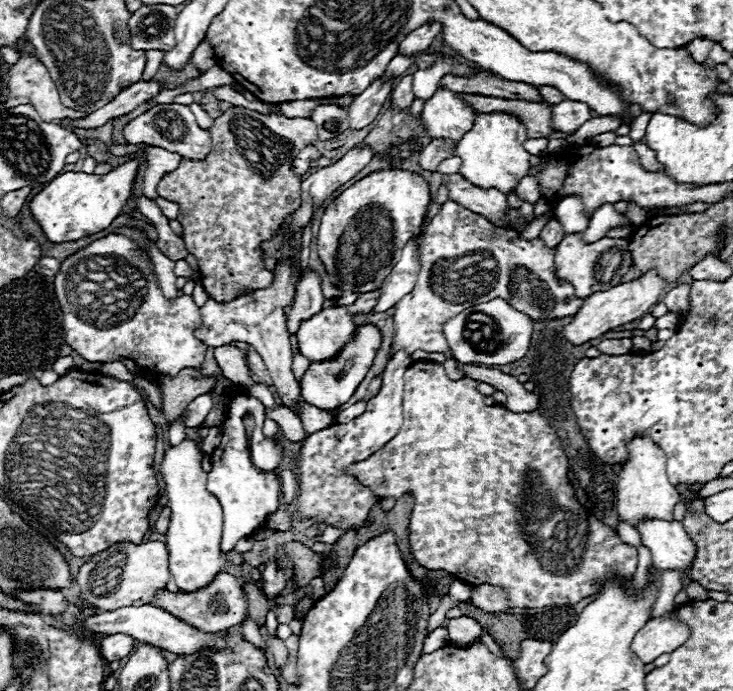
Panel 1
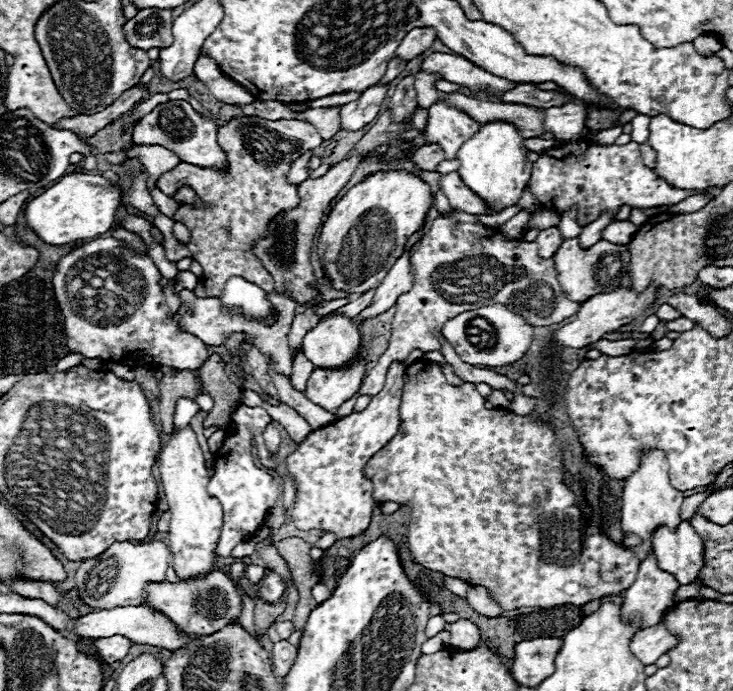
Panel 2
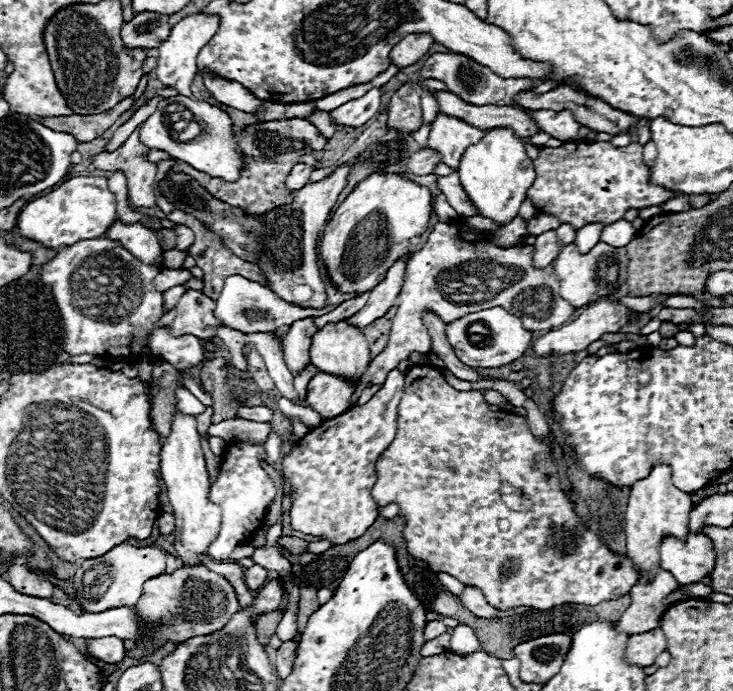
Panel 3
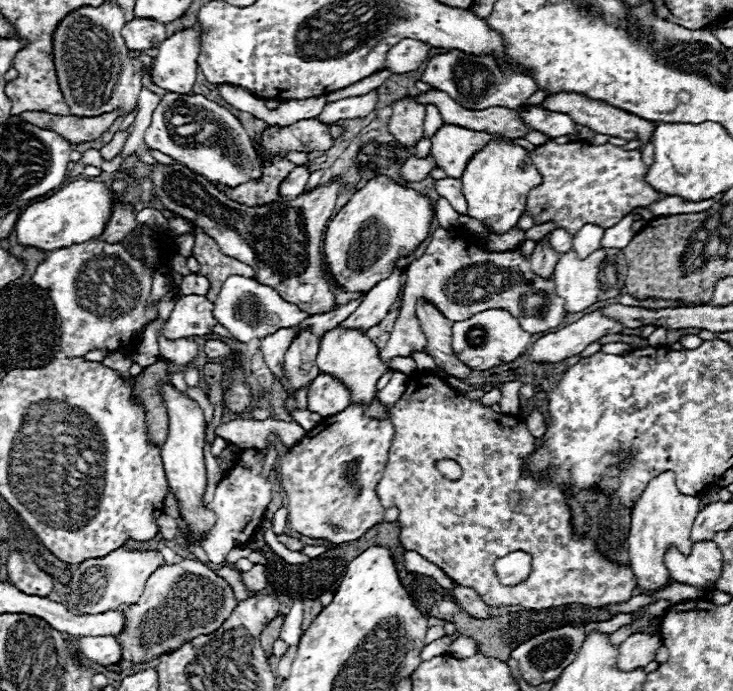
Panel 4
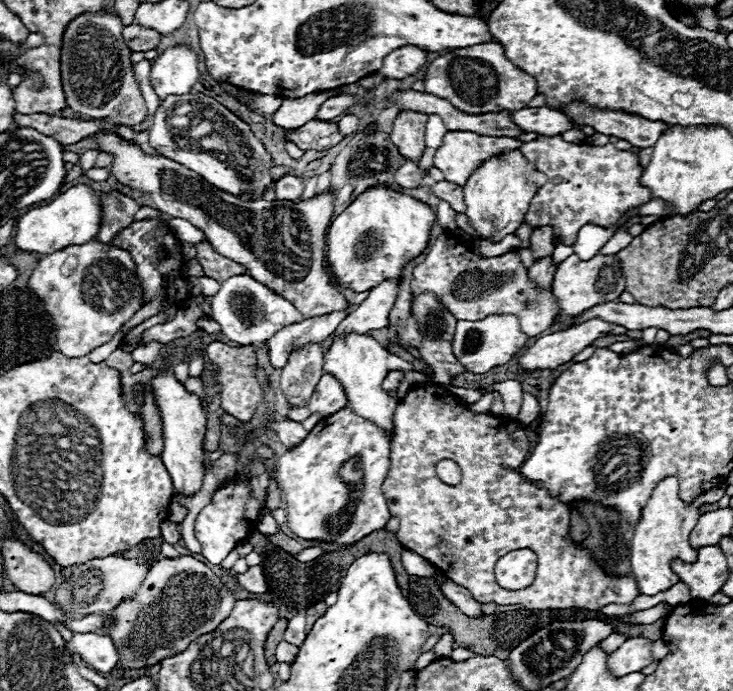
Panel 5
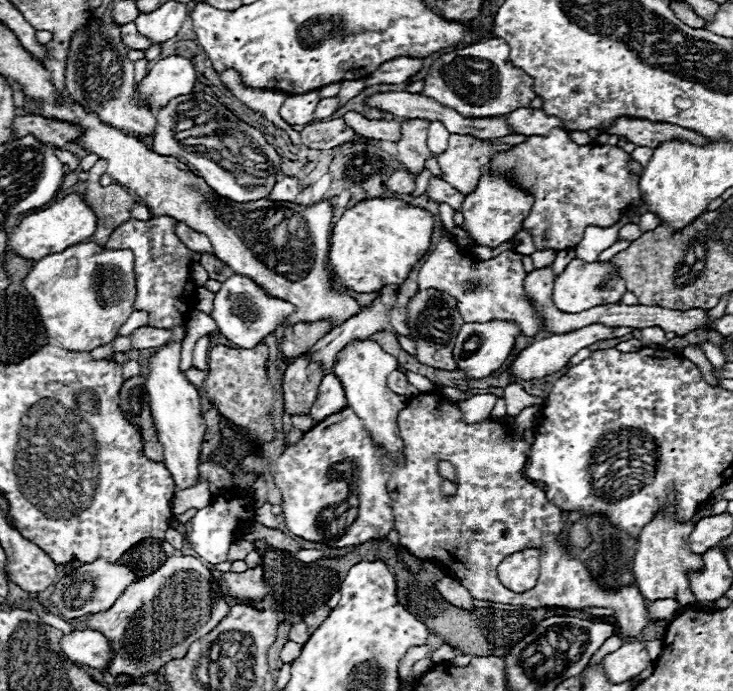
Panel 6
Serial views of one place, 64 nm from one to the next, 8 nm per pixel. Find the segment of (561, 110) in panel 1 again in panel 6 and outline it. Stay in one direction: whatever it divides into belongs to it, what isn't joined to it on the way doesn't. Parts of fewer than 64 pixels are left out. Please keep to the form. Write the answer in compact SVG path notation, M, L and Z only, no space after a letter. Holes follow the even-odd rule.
M518 108L506 116L506 124L510 126L512 134L524 136L548 136L552 128L564 128L560 120L552 120L544 110L532 108Z

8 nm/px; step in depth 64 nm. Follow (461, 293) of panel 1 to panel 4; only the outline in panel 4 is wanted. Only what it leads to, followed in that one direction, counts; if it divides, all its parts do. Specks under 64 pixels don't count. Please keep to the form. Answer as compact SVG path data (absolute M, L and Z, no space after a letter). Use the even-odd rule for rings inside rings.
M438 228L432 234L432 240L422 254L422 258L414 260L406 270L404 284L404 304L398 314L396 326L386 348L380 352L382 360L390 360L394 356L410 356L412 352L422 352L426 346L426 336L420 330L420 322L414 314L414 306L418 298L432 300L444 316L450 320L466 320L484 310L506 310L520 320L520 326L530 334L540 334L550 328L556 328L564 318L564 300L556 296L554 280L538 278L530 272L530 260L522 256L522 252L484 252L476 244L462 242L460 238L468 238L462 230L446 230Z

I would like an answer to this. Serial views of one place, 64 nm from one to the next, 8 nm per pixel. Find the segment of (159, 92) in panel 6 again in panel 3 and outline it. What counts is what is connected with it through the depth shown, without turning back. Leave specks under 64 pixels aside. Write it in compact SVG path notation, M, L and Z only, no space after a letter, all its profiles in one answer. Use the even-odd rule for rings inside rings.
M200 12L200 14L194 14L194 16L188 16L188 18L184 18L182 22L178 22L178 24L172 28L170 36L166 38L166 42L162 42L162 44L158 46L158 50L160 50L158 62L156 62L158 80L160 80L164 86L174 88L174 90L178 90L180 94L196 100L192 92L190 92L190 84L192 84L194 76L198 74L196 58L198 58L200 48L216 34L216 28L218 28L218 16L204 16L202 12Z

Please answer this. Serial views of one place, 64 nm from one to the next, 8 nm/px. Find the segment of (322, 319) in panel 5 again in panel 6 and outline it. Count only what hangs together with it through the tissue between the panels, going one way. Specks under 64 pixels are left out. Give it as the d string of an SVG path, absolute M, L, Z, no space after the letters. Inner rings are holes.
M296 324L296 328L280 326L276 330L276 338L278 342L284 338L280 346L284 356L294 358L302 352L308 352L308 348L312 348L312 344L316 344L316 340L320 340L328 332L328 328L330 324Z

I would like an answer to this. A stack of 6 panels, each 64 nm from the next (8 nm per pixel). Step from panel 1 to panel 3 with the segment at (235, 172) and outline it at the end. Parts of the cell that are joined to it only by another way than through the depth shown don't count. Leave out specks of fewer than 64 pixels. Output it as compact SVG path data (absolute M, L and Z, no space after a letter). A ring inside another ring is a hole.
M302 118L260 122L256 126L246 128L244 132L240 132L238 140L240 140L240 150L248 156L248 160L246 160L248 170L242 172L238 182L224 182L220 178L204 176L204 172L196 172L188 164L176 164L172 170L188 172L190 176L196 176L196 180L200 180L200 184L204 184L208 188L208 192L212 192L214 196L220 196L220 200L224 200L226 204L240 206L240 208L244 208L244 212L252 212L252 214L268 212L272 208L278 208L280 204L292 202L294 194L284 188L284 180L286 180L288 172L292 170L292 166L296 164L296 158L302 154L310 154L314 150L324 150L328 144L328 138L324 134L320 134L320 130L316 126ZM172 212L172 214L168 214L168 218L170 218L172 222L176 222L176 224L188 226L188 228L194 232L196 240L194 240L194 244L190 246L188 254L196 260L198 268L202 268L202 272L204 272L204 276L202 276L202 278L204 278L204 294L206 294L208 298L216 300L216 298L220 296L220 290L222 290L222 286L224 286L224 280L226 280L228 276L232 276L232 274L248 276L248 280L260 280L260 284L266 284L264 274L260 272L260 268L256 268L256 264L250 264L250 262L240 260L238 256L232 256L232 252L228 252L228 248L224 248L224 244L220 244L220 238L218 238L214 232L208 232L208 228L204 228L194 216L188 216L188 214L184 214L184 212Z

